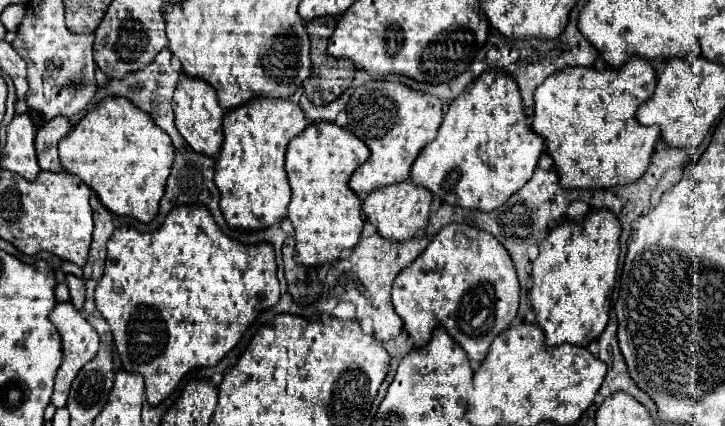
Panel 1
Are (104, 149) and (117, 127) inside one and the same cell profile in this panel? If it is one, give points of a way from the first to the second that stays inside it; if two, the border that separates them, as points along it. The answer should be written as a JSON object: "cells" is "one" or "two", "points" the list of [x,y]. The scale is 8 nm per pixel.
{"cells":"one","points":[[113,139]]}

